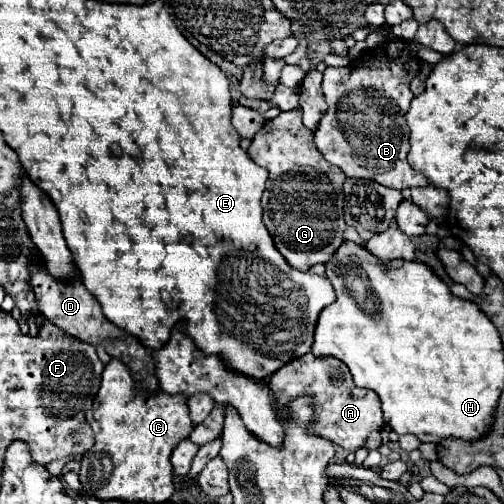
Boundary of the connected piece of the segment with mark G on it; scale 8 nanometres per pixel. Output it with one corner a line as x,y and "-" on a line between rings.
301,109
279,113
273,121
263,125
263,129
253,137
249,147
249,157
269,171
267,189
263,193
263,221
271,233
277,251
287,259
293,269
307,271
315,263
325,263
331,259
331,253
341,245
345,231
343,217
343,181
345,173
323,159
321,151
313,143
315,133
301,123

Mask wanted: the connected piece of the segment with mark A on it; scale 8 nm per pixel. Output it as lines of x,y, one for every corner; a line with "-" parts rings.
311,353
297,357
289,363
285,363
281,369
277,369
269,377
269,387
279,395
279,405
285,405
291,397
309,393
315,397
317,407
317,425
315,431
327,439
331,439
335,445
343,449
359,449
365,445
365,439
373,431
381,431
385,427
381,401
375,391
361,389
353,385
351,373
343,361
335,357
315,357

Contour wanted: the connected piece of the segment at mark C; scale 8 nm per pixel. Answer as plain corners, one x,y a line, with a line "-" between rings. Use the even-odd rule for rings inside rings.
111,357
87,421
95,433
95,445
81,459
79,481
85,495
145,503
169,501
175,491
169,457
175,445
189,437
193,429
185,395
169,395
163,391
149,395
139,391
131,369
121,359

